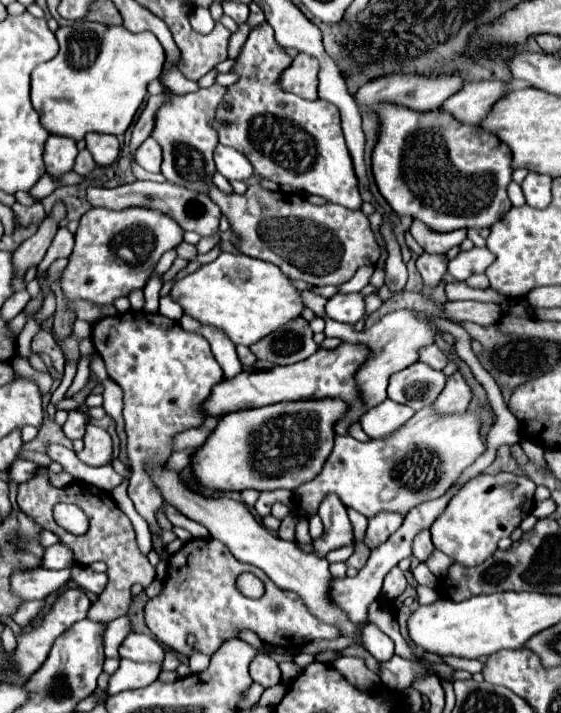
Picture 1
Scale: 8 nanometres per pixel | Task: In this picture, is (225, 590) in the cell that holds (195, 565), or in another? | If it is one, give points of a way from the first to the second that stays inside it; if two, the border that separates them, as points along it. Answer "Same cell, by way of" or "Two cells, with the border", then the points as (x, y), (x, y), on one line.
Same cell, by way of (224, 591)

